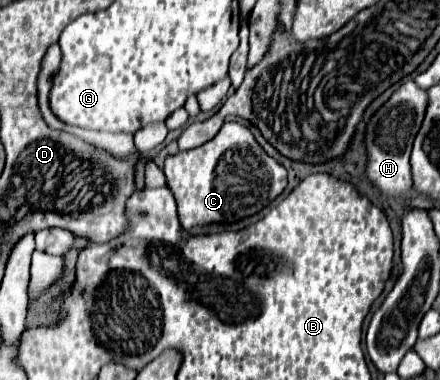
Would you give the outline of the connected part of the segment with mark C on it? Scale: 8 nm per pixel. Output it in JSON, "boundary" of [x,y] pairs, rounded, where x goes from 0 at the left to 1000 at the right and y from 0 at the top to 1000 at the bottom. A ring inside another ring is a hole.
{"boundary":[[[536,316],[509,321],[505,337],[495,342],[495,353],[482,368],[473,368],[468,379],[423,395],[423,400],[377,411],[373,458],[382,474],[382,495],[391,500],[400,532],[405,532],[405,574],[409,574],[418,605],[432,605],[436,595],[459,595],[473,584],[532,584],[532,579],[573,568],[573,563],[591,558],[600,542],[609,542],[627,516],[641,511],[641,500],[650,495],[650,468],[655,468],[650,442],[632,421],[614,416],[591,389],[577,353]]]}

